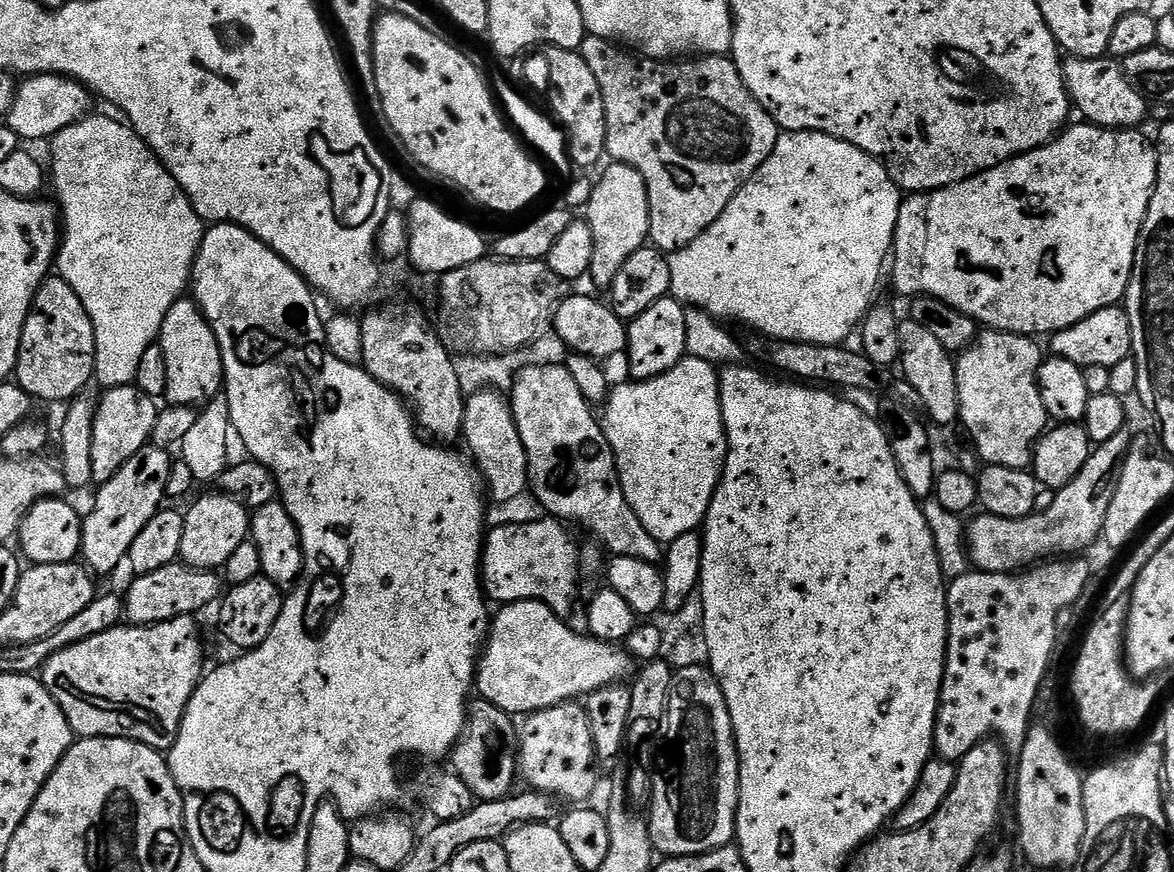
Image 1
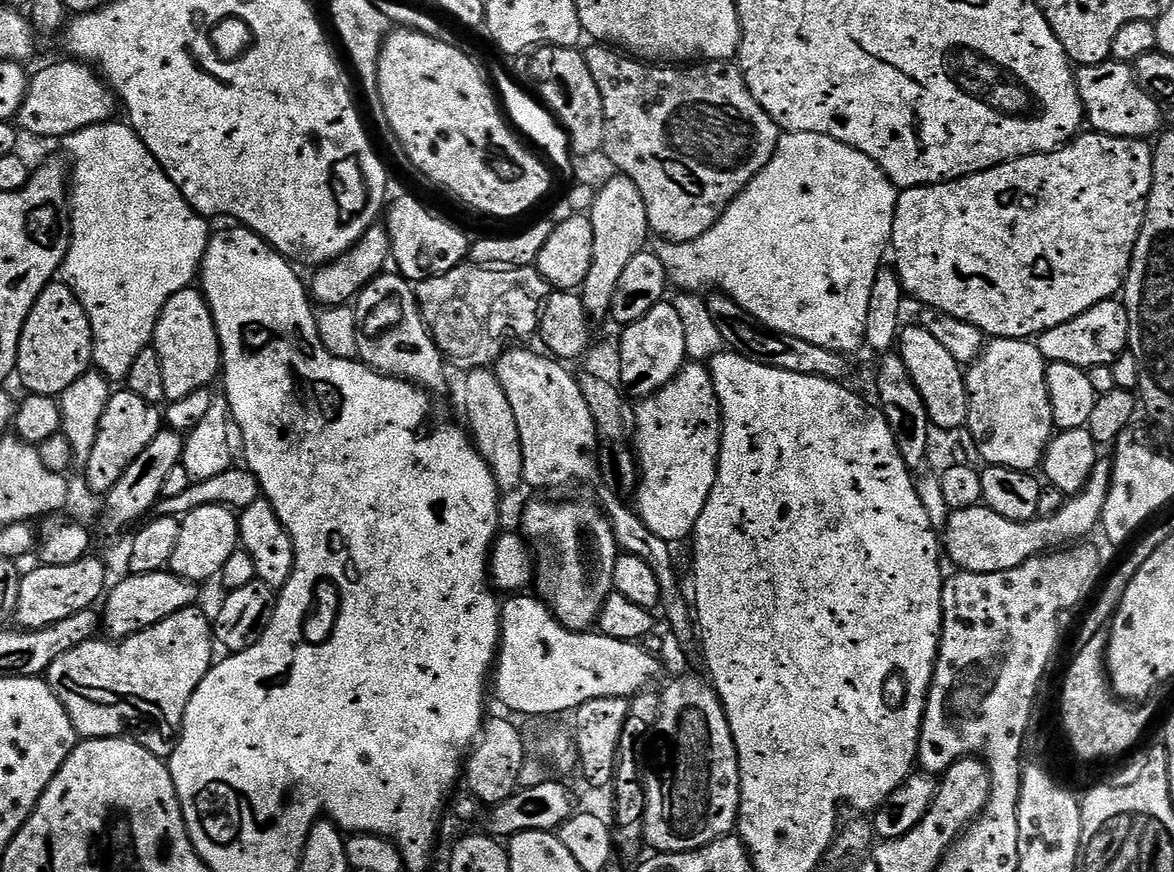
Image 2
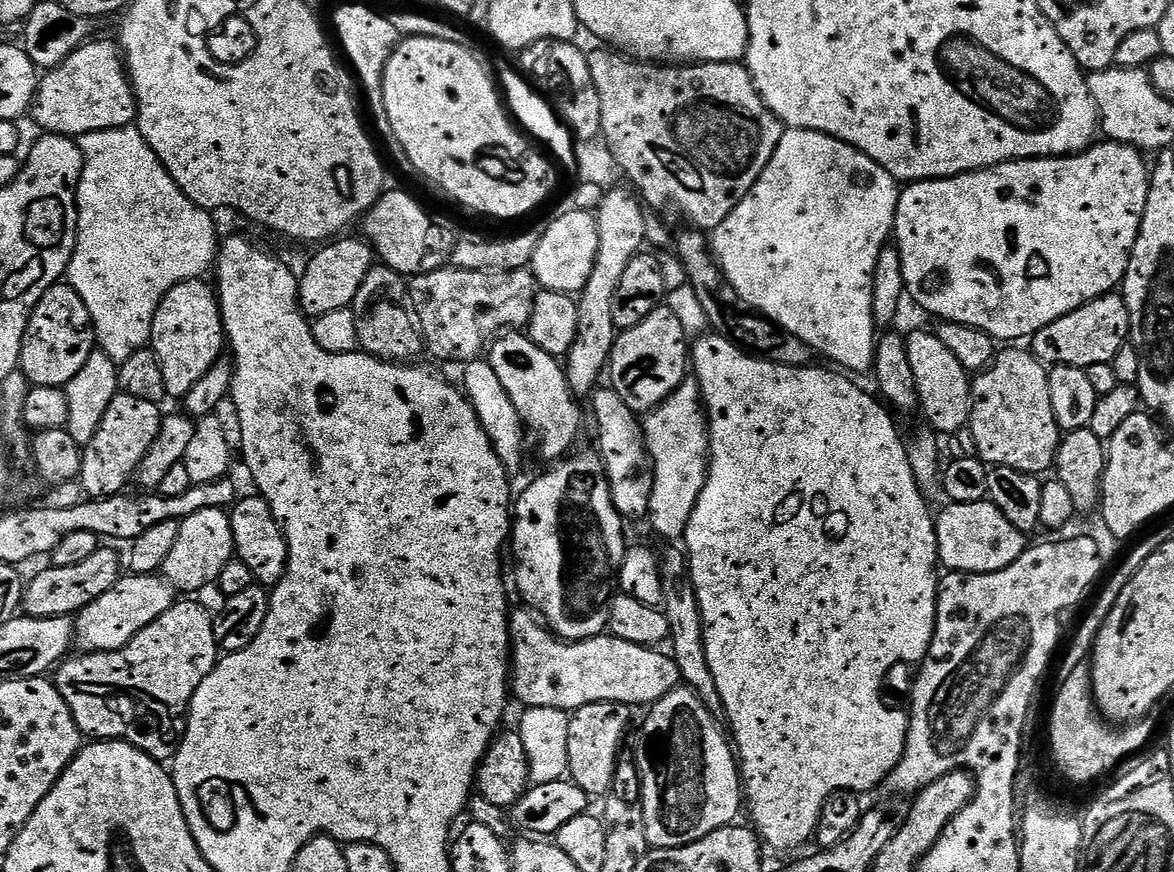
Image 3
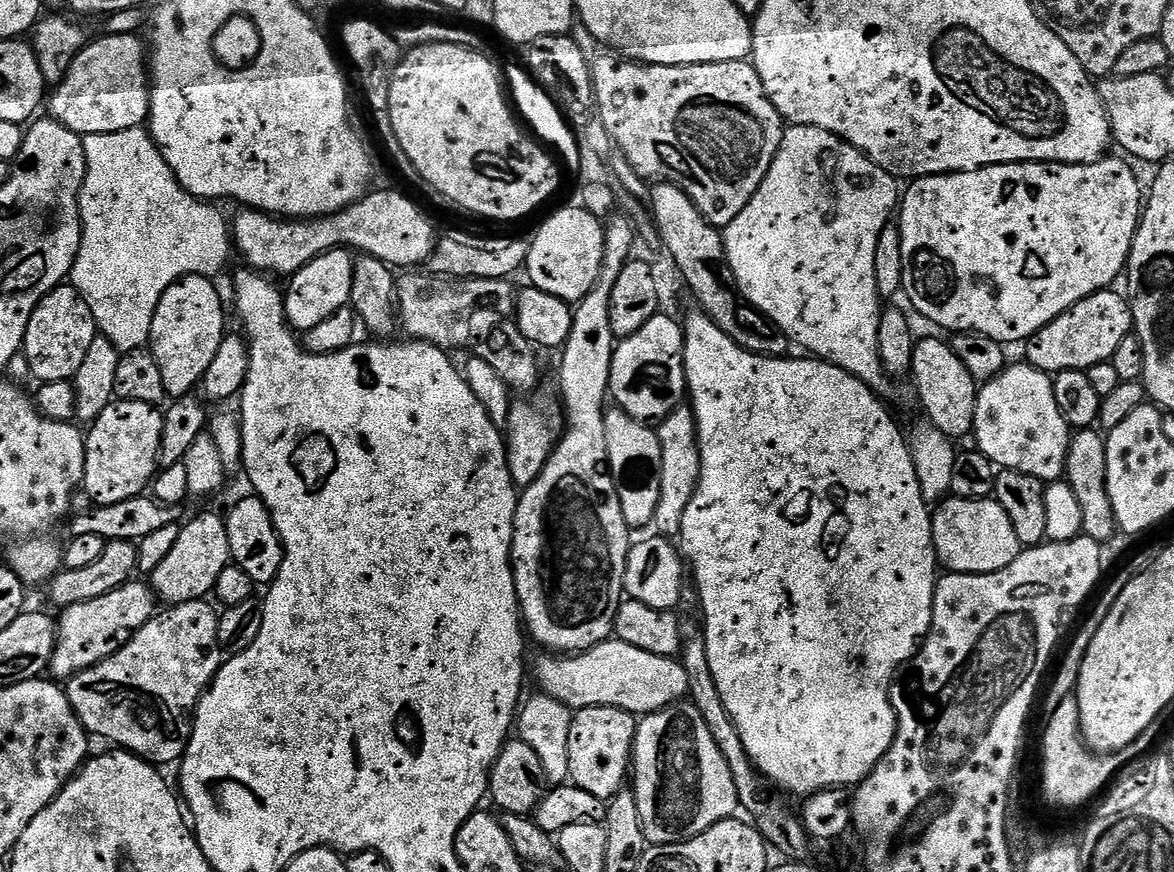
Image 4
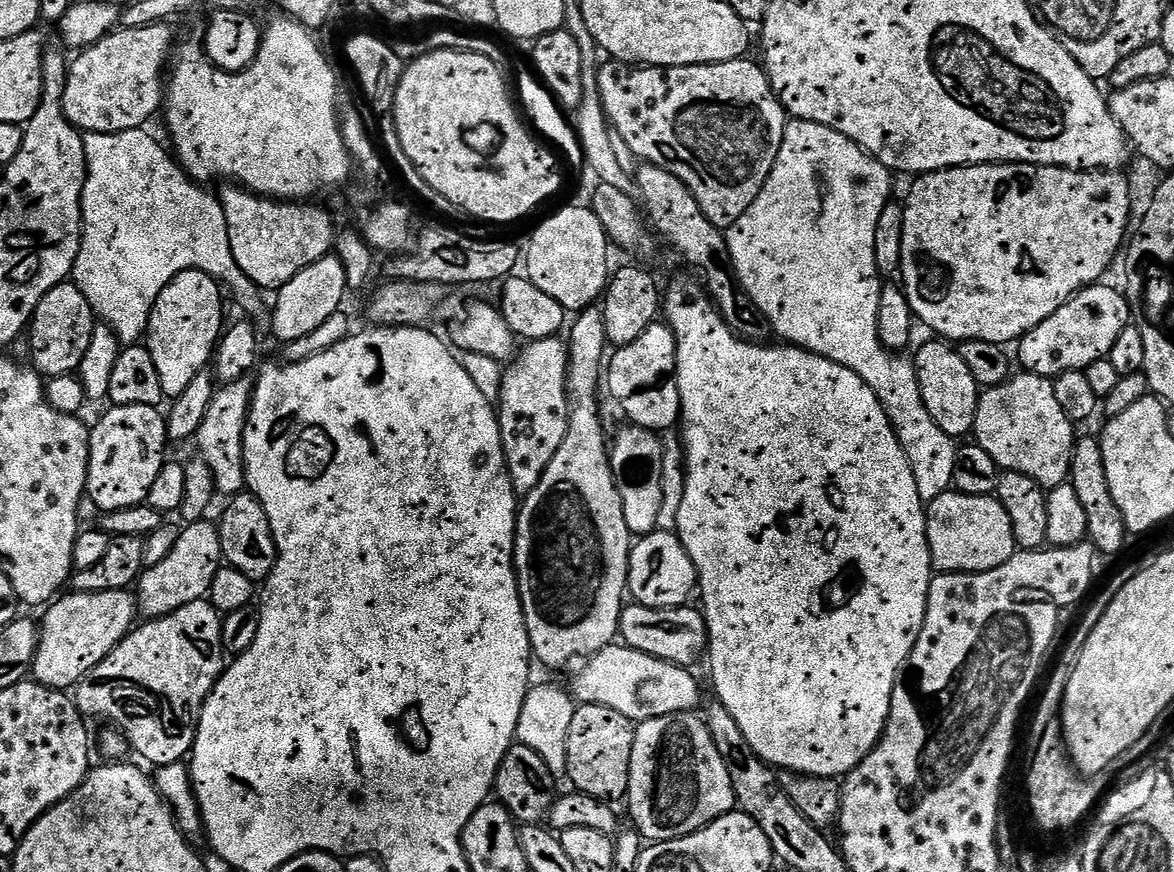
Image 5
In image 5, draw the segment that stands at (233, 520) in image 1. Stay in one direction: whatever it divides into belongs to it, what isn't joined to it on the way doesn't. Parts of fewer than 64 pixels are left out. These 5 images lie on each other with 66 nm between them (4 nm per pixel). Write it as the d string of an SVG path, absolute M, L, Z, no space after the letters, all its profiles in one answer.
M207 519L189 524L181 531L178 542L174 542L174 550L158 562L158 566L145 568L140 573L134 592L138 597L138 608L145 617L165 616L190 602L205 599L214 582L214 574L222 566L224 551L220 541L220 529L215 523L208 524Z

